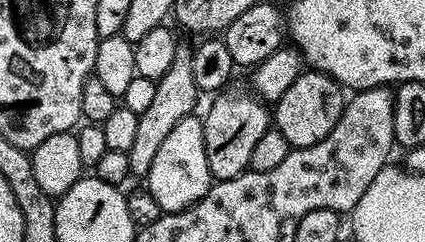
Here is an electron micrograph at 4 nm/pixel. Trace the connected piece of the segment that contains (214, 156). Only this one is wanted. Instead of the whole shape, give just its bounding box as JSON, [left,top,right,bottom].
[204,93,272,180]

